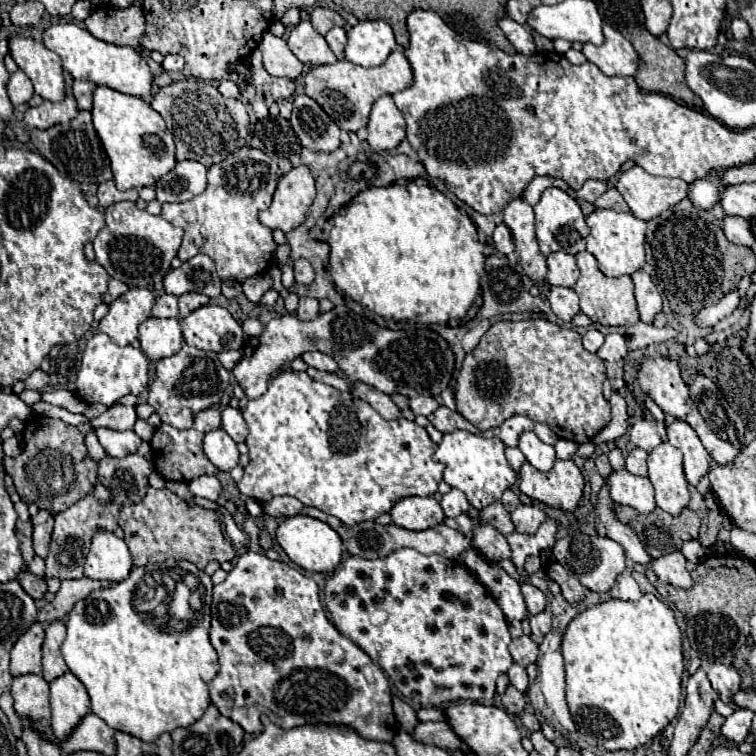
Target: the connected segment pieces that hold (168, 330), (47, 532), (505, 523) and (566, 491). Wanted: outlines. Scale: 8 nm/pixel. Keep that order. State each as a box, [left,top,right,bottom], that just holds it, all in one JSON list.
[[139,318,183,360],[33,510,53,558],[479,502,515,534],[519,460,583,512]]

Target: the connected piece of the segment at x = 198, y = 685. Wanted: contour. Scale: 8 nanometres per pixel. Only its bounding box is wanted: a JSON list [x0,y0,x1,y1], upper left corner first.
[61,559,219,742]

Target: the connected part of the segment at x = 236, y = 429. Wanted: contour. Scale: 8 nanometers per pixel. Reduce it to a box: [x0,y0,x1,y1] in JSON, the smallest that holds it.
[221,406,249,444]

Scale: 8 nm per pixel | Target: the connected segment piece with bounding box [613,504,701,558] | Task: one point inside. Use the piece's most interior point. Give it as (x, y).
(660, 533)

